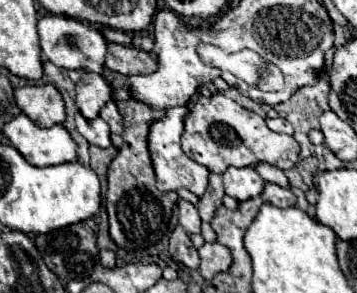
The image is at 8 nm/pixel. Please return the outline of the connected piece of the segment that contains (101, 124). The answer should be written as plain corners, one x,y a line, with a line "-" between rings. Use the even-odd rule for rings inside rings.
81,113
75,115
75,123
77,123
77,131
89,141
89,145
97,145
101,149
111,147
111,139
109,139
109,125
97,117
93,121
87,121

